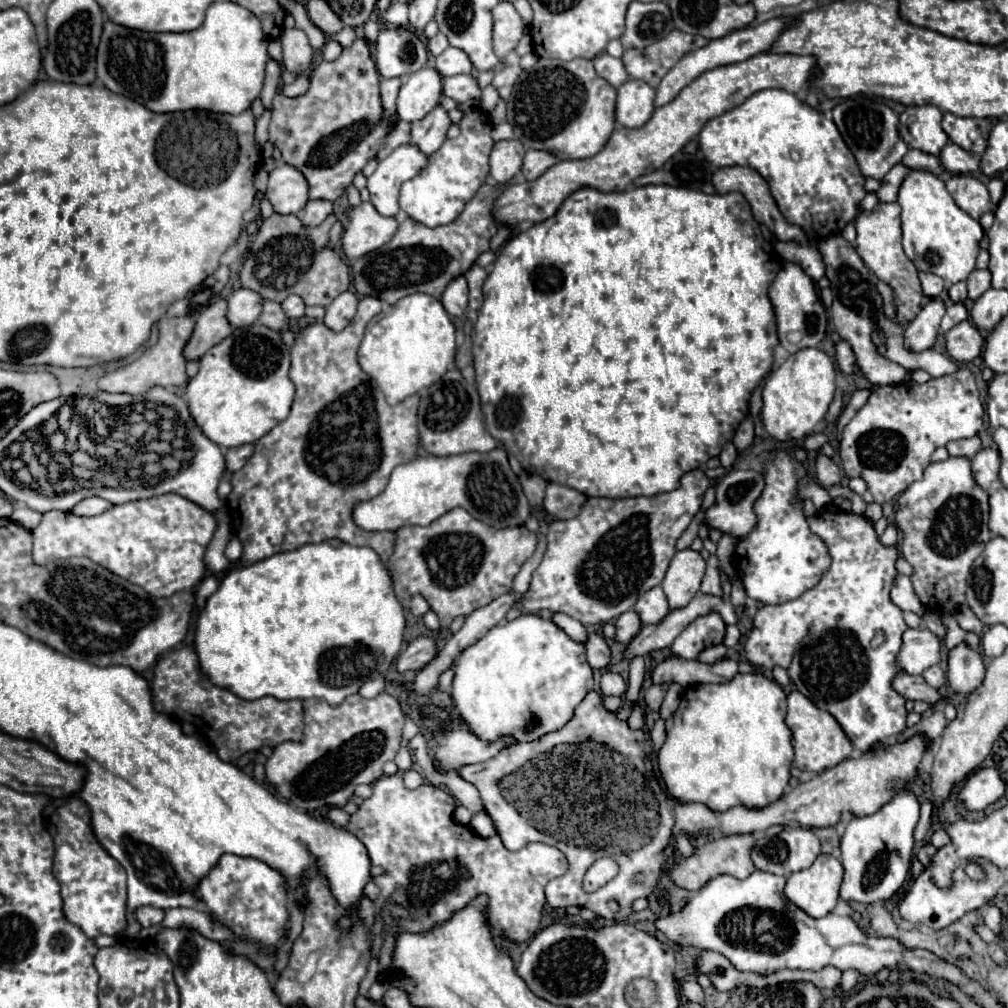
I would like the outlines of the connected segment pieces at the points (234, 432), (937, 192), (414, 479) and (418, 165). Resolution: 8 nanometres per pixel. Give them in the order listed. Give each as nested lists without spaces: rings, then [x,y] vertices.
[[[254,322],[252,326],[246,328],[236,328],[234,338],[232,336],[224,338],[220,344],[210,348],[200,358],[198,374],[188,380],[186,396],[194,422],[212,442],[216,442],[222,448],[242,446],[260,440],[266,432],[270,432],[270,428],[274,428],[274,424],[282,422],[290,412],[296,388],[288,378],[288,368],[290,368],[290,348],[284,344],[278,332],[266,328],[260,322]]]
[[[912,170],[904,178],[898,192],[898,204],[902,206],[902,246],[914,266],[932,272],[950,284],[966,280],[974,270],[980,240],[984,236],[980,222],[956,206],[938,176],[922,170]]]
[[[466,452],[458,456],[420,456],[392,470],[386,490],[354,508],[354,522],[364,530],[398,530],[408,524],[428,526],[452,508],[466,508],[476,520],[492,528],[524,526],[532,514],[506,452]]]
[[[402,144],[384,160],[378,162],[376,172],[368,178],[370,202],[384,216],[398,214],[398,190],[402,182],[414,178],[428,164],[428,156],[414,144]]]

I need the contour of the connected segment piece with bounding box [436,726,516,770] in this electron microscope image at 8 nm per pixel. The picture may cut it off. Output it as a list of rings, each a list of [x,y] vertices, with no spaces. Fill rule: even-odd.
[[[458,726],[446,734],[436,752],[436,760],[442,764],[444,770],[458,770],[464,764],[486,762],[512,744],[516,744],[514,736],[502,736],[494,742],[488,742],[480,740],[474,732]]]

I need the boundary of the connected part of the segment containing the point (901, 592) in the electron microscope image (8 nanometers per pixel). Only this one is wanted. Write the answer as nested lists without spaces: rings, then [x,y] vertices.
[[[898,576],[896,582],[894,582],[894,588],[890,592],[890,598],[892,602],[900,608],[900,610],[912,610],[912,612],[918,612],[923,617],[923,605],[920,602],[920,598],[916,596],[914,592],[914,586],[910,582],[908,576]]]

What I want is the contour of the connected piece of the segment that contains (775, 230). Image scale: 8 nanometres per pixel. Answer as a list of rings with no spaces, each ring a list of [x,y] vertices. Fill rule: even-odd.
[[[728,166],[728,168],[720,168],[714,176],[712,176],[712,184],[716,188],[716,192],[720,194],[726,194],[726,192],[742,192],[742,196],[748,200],[748,204],[752,206],[752,214],[754,218],[760,222],[760,224],[766,224],[768,230],[782,242],[788,242],[788,240],[798,240],[798,242],[808,242],[808,236],[806,232],[802,232],[802,228],[798,226],[792,226],[784,220],[784,216],[780,214],[778,206],[774,204],[774,198],[770,196],[770,190],[768,190],[768,184],[766,180],[754,170],[754,168],[748,168],[748,166]]]

